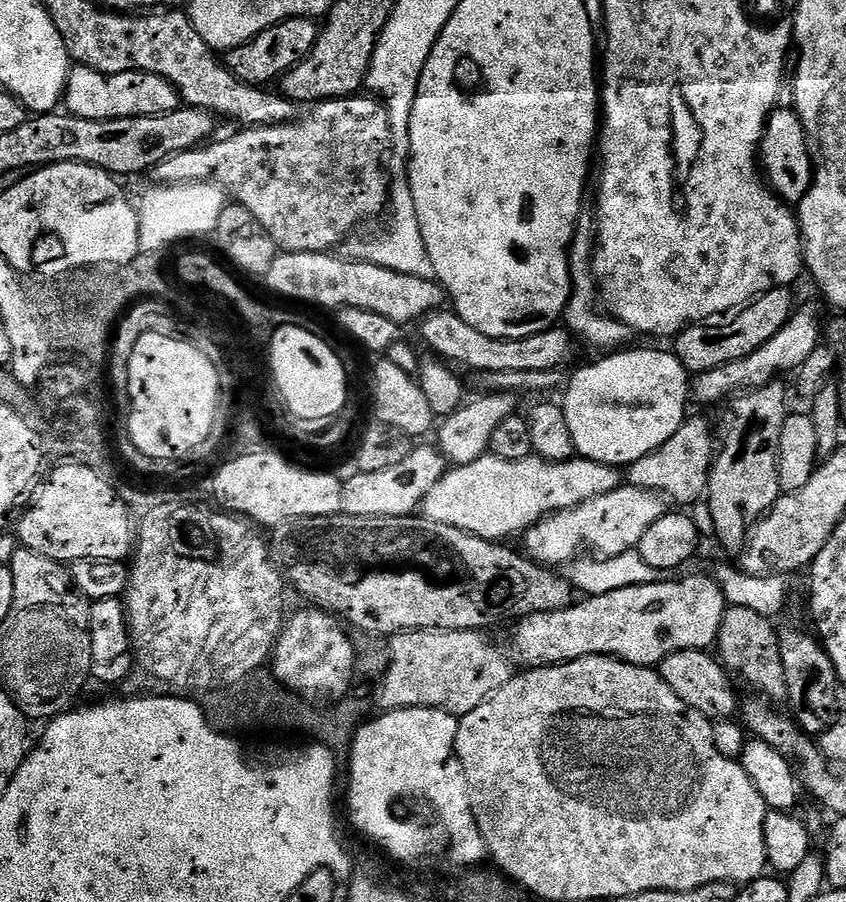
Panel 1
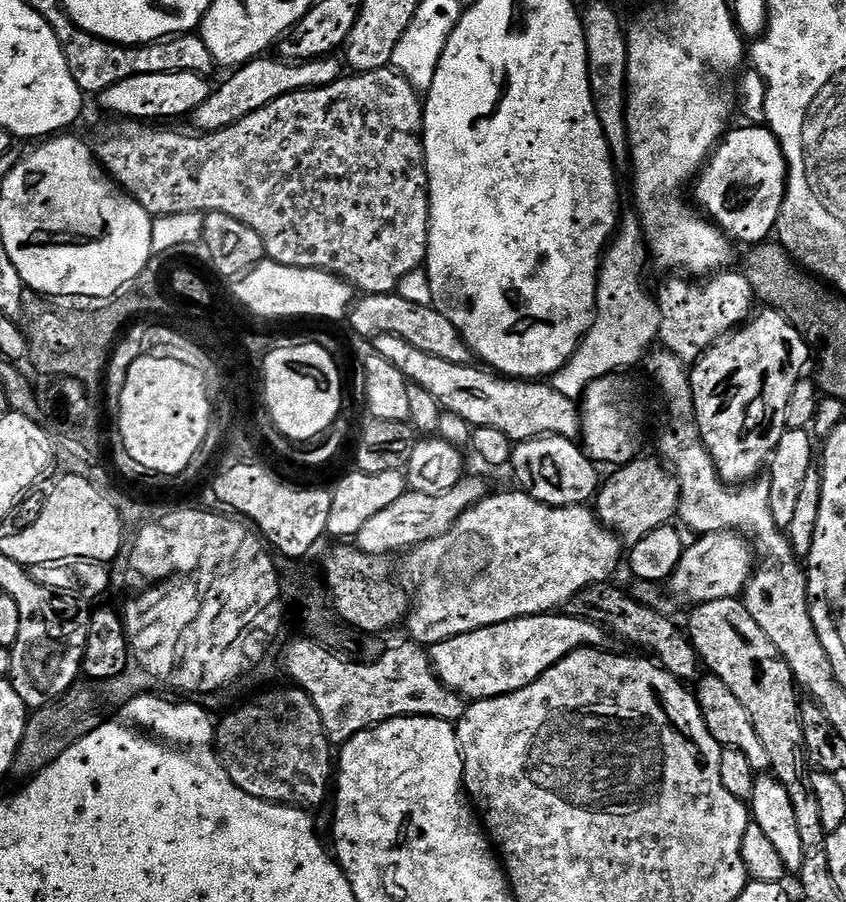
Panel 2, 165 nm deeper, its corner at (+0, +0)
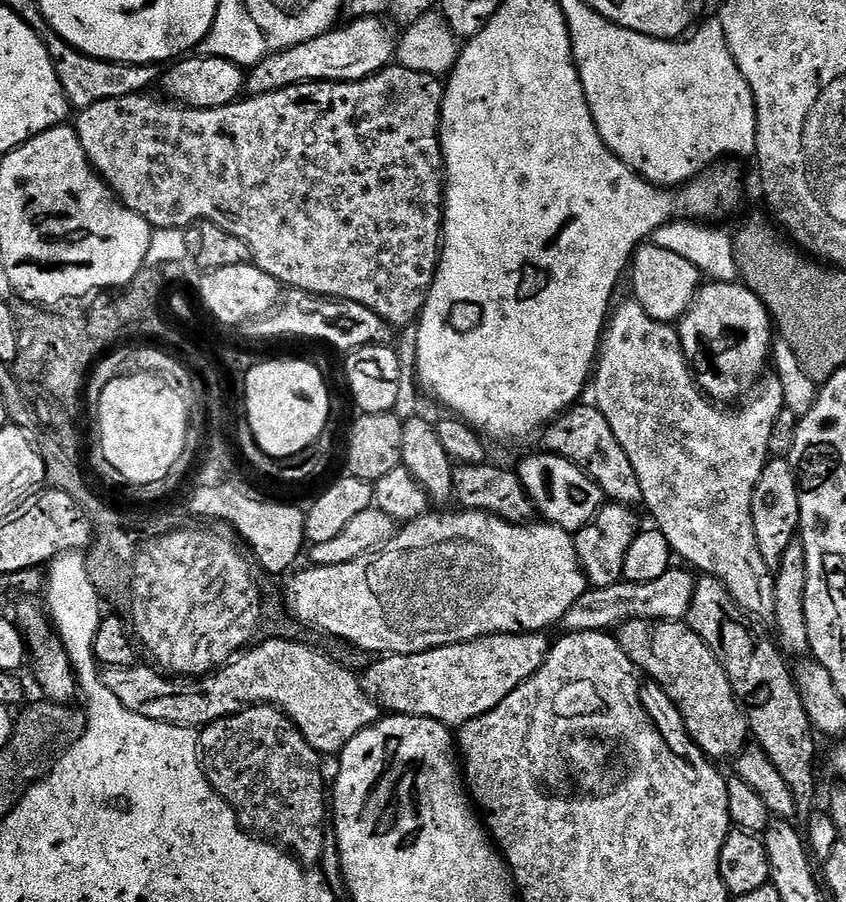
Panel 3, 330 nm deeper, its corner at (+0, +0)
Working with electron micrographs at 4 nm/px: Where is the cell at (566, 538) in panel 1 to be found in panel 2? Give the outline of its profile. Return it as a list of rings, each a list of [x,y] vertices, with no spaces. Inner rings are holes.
[[[522,490],[516,492],[500,492],[497,496],[485,495],[484,499],[466,509],[461,516],[456,519],[454,526],[446,530],[433,540],[427,540],[424,544],[418,544],[403,557],[404,576],[408,579],[407,587],[410,589],[410,607],[406,617],[408,632],[413,641],[421,646],[431,646],[441,644],[458,634],[470,634],[479,628],[501,624],[507,620],[516,620],[520,616],[542,616],[555,613],[563,609],[570,598],[578,595],[583,588],[588,588],[592,584],[602,584],[613,579],[616,567],[622,564],[622,541],[615,531],[609,530],[600,523],[595,511],[588,506],[570,506],[569,508],[552,508],[548,504],[538,502],[532,496],[527,496]]]

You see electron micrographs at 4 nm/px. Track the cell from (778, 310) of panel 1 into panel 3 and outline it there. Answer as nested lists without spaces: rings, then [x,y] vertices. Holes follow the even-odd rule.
[[[645,242],[636,249],[630,261],[630,280],[631,276],[635,303],[643,306],[647,316],[663,324],[675,325],[682,319],[692,309],[692,303],[696,301],[696,295],[702,287],[702,273],[694,265],[686,262],[686,258],[678,258],[678,254],[673,254],[670,250],[662,250],[654,242]]]

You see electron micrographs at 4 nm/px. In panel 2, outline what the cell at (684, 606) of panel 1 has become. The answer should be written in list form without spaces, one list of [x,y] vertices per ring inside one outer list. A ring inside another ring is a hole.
[[[545,614],[542,616],[520,616],[494,626],[474,630],[470,634],[458,634],[441,644],[431,645],[430,659],[436,676],[452,692],[464,697],[465,701],[489,700],[495,696],[505,696],[533,684],[546,670],[550,670],[562,658],[580,648],[600,646],[605,642],[605,629],[586,622],[577,616],[567,614]]]

